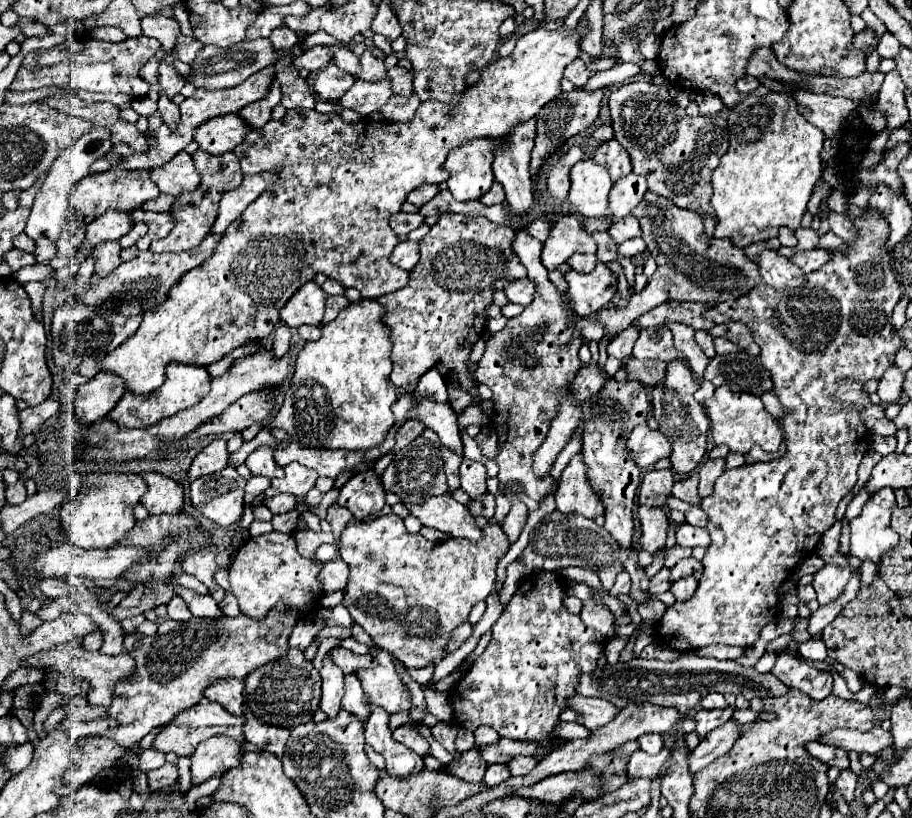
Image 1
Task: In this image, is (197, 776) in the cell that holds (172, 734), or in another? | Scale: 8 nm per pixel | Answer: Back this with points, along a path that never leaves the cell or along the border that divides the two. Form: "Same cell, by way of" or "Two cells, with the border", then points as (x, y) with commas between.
Two cells, with the border (190, 757), (196, 751), (196, 748), (202, 742), (208, 740), (208, 738), (219, 735), (231, 736), (238, 740), (243, 740), (244, 738)

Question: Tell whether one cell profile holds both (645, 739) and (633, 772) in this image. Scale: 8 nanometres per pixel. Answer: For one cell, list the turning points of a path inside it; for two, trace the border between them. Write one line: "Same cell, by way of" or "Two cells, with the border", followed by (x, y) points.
Two cells, with the border (639, 749), (643, 750), (645, 753), (654, 755), (660, 752), (665, 743)

